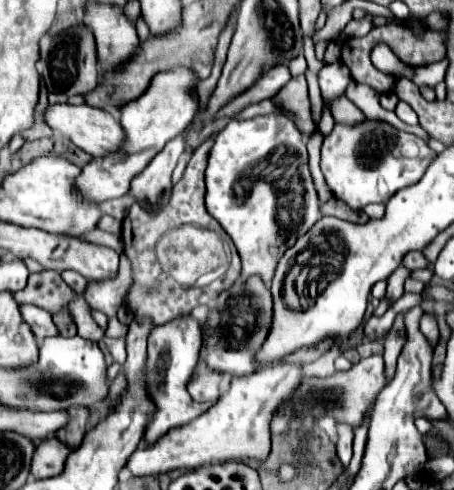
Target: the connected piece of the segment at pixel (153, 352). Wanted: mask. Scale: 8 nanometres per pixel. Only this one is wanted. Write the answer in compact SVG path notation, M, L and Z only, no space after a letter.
M191 315L177 317L177 319L173 319L173 323L155 325L151 329L149 347L147 347L147 391L149 391L149 397L153 399L153 403L157 405L157 411L153 415L151 425L145 431L145 441L159 439L169 429L181 427L181 425L193 421L195 417L199 417L205 409L209 409L213 405L213 403L195 403L191 399L191 395L187 393L185 381L183 383L179 381L179 377L185 377L181 373L183 361L197 361L199 347L201 347L201 325Z

